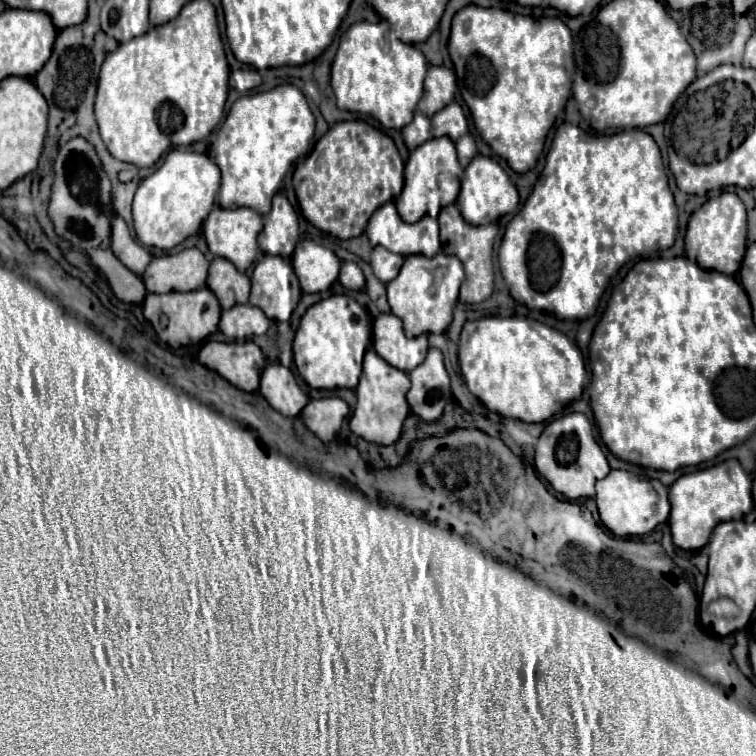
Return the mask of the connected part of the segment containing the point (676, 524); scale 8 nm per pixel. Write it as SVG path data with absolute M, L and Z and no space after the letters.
M731 458L717 466L681 476L669 488L669 502L669 528L673 534L673 544L683 550L699 550L709 542L717 524L725 520L741 520L753 510L751 476L743 470L743 466L737 460Z

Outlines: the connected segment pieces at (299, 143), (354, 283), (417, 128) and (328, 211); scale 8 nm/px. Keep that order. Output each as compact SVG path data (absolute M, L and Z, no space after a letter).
M293 84L275 86L269 92L241 96L229 110L209 150L221 170L221 208L253 208L267 214L271 198L281 188L291 164L309 150L315 132L315 118L303 92Z
M343 262L339 282L341 282L347 290L363 290L363 288L365 288L365 276L363 276L361 268L359 268L355 262Z
M415 112L413 120L401 132L407 148L415 150L417 146L421 146L425 140L431 138L431 120L427 116L421 116L421 112Z
M363 120L337 122L315 144L313 152L301 164L297 164L297 168L293 172L293 188L295 188L303 216L313 226L317 226L319 230L329 232L341 240L347 240L347 238L359 236L365 230L369 216L381 204L391 202L393 198L399 196L404 185L404 167L404 161L399 156L395 142L387 134L383 134L381 130L373 128L371 124L367 124Z

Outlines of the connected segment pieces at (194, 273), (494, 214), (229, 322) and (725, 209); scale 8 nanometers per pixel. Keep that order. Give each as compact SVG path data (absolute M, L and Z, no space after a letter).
M185 248L171 256L153 258L143 272L143 282L147 292L191 292L193 288L205 286L207 268L209 262L197 248Z
M475 156L471 164L465 168L463 182L461 182L461 192L457 196L457 208L461 208L461 214L469 224L491 224L497 218L515 212L519 206L519 194L507 172L499 166L497 160L489 156Z
M251 304L233 306L229 310L223 310L219 330L229 338L247 338L265 334L269 328L269 318L261 312L261 308Z
M723 192L717 198L707 200L693 212L685 234L687 258L697 262L705 270L717 270L723 274L735 274L741 266L747 248L747 214L745 206L733 192Z

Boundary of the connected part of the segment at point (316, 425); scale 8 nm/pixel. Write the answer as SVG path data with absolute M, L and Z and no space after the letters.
M337 396L309 400L309 404L301 410L301 418L305 426L323 442L335 438L347 414L349 414L347 402Z

